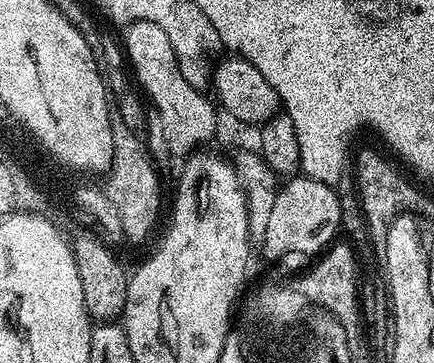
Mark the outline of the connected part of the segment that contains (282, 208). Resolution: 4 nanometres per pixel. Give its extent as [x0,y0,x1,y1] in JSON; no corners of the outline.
[263,174,340,260]

